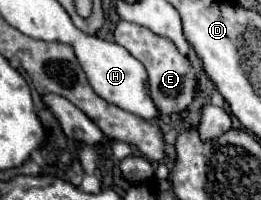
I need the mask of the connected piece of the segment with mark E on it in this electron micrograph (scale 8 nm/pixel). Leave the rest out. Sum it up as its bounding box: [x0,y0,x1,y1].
[114,21,196,115]

